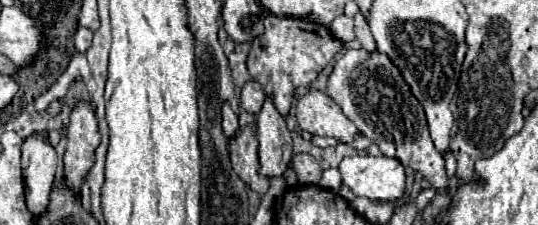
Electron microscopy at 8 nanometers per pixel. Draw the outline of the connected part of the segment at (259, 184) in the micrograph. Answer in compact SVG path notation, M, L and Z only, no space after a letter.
M252 126L238 130L236 136L228 140L228 152L234 172L258 194L266 194L270 180L258 176L258 140Z

